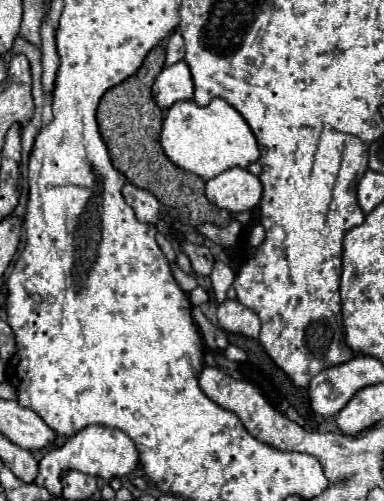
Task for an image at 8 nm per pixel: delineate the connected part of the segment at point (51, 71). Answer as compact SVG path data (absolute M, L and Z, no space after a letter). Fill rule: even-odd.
M44 20L42 26L42 86L46 92L52 92L54 88L54 78L56 78L56 70L58 70L58 56L56 56L56 42L54 42L54 28L50 24L50 20Z

